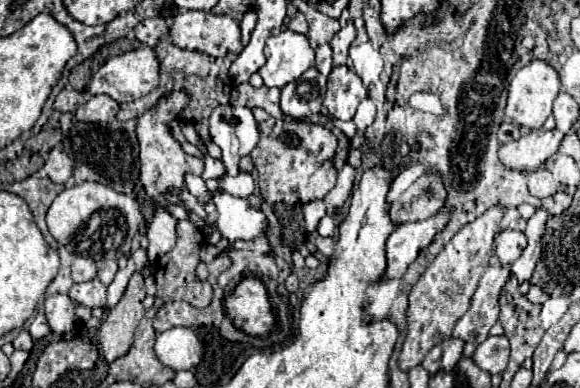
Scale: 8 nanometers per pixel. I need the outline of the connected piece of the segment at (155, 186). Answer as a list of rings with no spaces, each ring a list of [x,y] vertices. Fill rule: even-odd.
[[[174,90],[170,94],[164,94],[150,110],[146,110],[142,116],[136,118],[136,136],[140,142],[140,182],[146,190],[146,194],[154,200],[162,198],[166,192],[182,192],[186,190],[184,176],[186,174],[196,174],[202,176],[204,172],[204,162],[200,158],[194,158],[184,152],[180,142],[174,140],[170,122],[178,118],[178,114],[188,106],[190,94],[182,90]]]

